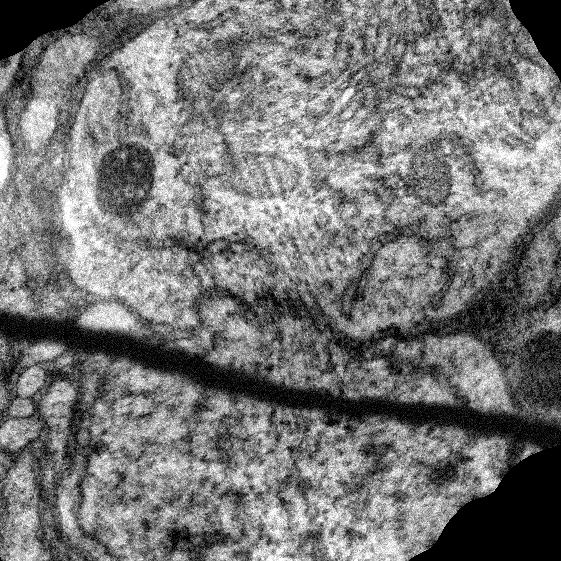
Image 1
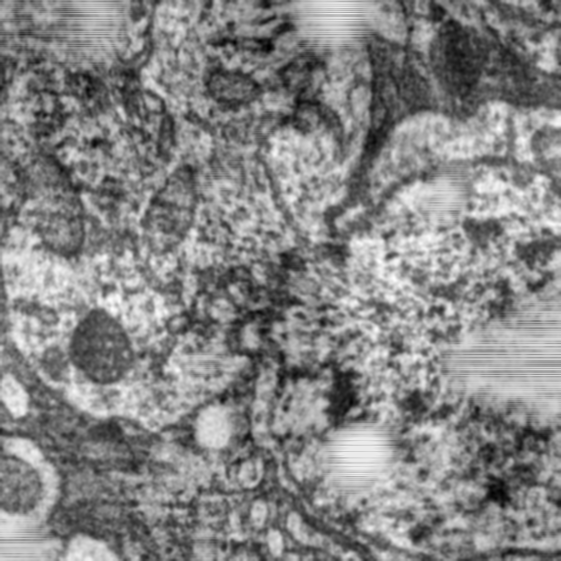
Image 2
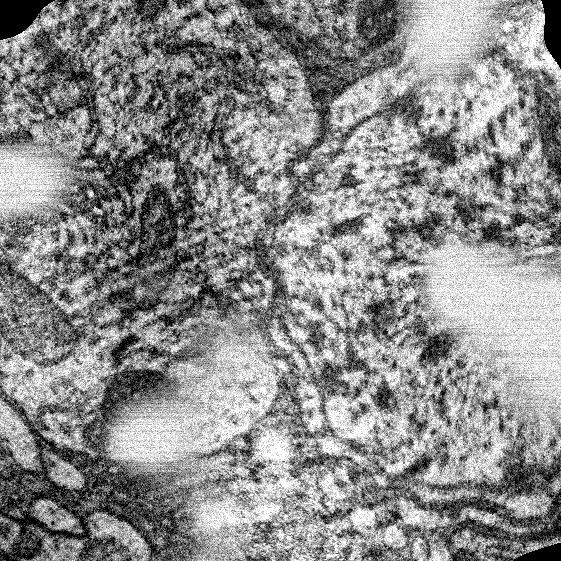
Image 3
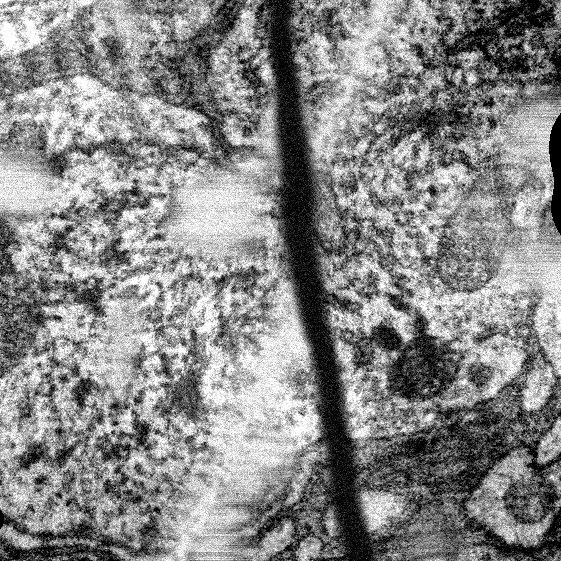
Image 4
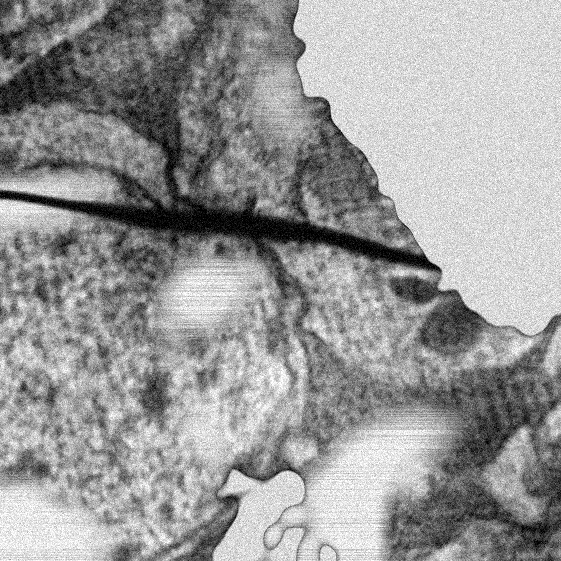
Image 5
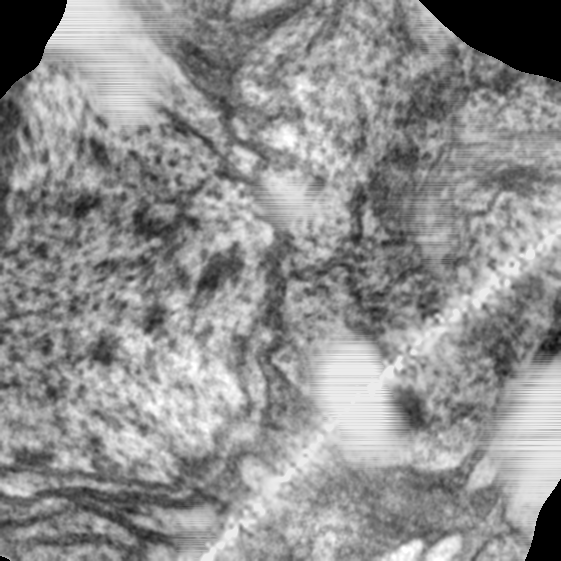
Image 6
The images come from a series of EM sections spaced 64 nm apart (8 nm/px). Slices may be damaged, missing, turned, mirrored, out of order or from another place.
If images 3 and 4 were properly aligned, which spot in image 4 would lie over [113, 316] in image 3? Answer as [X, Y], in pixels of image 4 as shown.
[399, 272]

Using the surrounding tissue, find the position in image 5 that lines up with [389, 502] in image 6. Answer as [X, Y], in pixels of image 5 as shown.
[467, 407]

